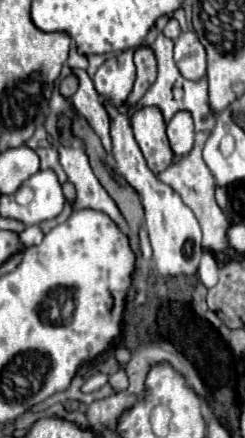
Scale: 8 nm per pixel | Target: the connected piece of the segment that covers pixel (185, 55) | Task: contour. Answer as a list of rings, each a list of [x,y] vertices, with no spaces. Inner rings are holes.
[[[186,31],[174,41],[174,61],[186,79],[206,75],[206,49],[194,31]]]

